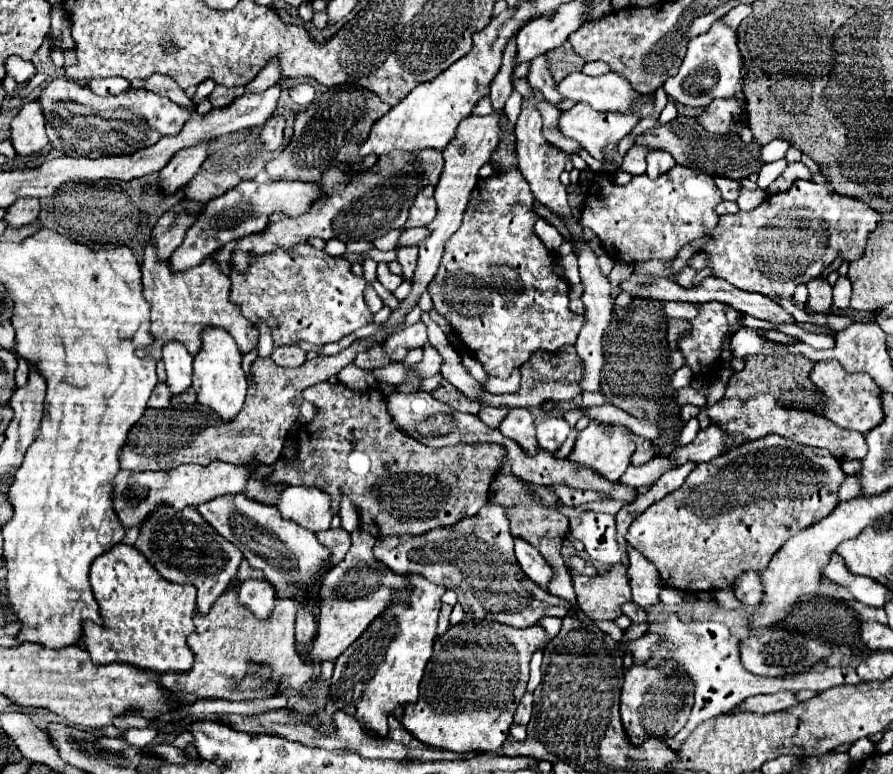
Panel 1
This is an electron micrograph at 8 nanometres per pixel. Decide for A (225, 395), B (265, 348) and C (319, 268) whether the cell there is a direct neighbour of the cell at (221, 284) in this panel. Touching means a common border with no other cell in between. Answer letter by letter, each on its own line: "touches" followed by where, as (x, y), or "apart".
A: touches (229, 335)
B: touches (257, 336)
C: touches (238, 305)

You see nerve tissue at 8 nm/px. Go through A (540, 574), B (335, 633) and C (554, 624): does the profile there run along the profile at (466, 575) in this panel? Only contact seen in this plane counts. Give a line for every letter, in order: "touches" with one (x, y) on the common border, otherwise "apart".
A: touches (522, 569)
B: touches (384, 563)
C: touches (550, 615)

